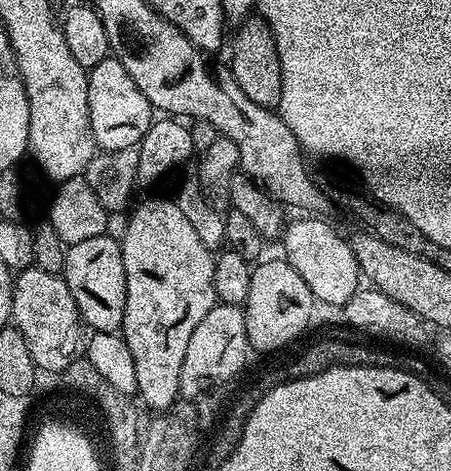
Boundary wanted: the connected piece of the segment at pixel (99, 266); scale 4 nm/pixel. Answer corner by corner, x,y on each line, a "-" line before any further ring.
105,234
98,238
86,238
86,242
67,245
62,275
78,306
81,320
92,332
119,333
123,329
124,315
126,314
126,266
122,262
122,250
117,237

